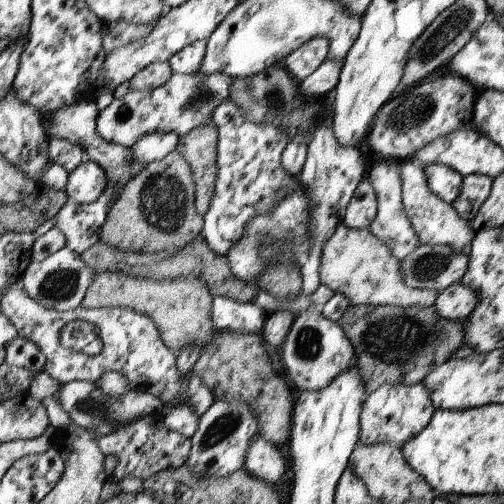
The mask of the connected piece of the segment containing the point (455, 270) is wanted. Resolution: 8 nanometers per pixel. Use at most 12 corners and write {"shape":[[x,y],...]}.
{"shape":[[421,245],[401,262],[410,287],[462,282],[470,245]]}

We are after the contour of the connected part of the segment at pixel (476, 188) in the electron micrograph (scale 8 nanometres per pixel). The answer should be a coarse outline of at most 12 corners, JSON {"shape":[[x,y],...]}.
{"shape":[[463,178],[461,196],[452,204],[471,222],[491,194],[494,179]]}

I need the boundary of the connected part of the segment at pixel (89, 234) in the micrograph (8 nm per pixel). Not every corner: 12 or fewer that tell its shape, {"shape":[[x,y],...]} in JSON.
{"shape":[[68,201],[54,218],[65,247],[82,255],[101,240],[113,204]]}

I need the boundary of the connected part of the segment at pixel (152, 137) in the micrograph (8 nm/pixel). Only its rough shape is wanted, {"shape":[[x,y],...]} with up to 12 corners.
{"shape":[[173,131],[148,134],[131,148],[133,164],[145,167],[175,151]]}

